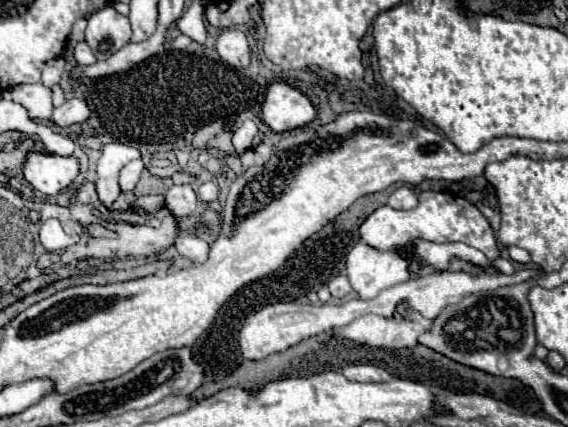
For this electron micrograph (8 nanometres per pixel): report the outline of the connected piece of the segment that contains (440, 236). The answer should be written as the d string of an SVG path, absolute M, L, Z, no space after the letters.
M420 192L418 194L418 206L414 210L402 212L394 210L390 206L382 206L376 212L372 212L364 224L360 226L362 240L376 248L376 250L408 250L408 246L420 238L428 242L466 242L468 246L474 246L476 250L482 250L486 258L500 258L500 250L496 246L494 232L490 228L488 218L468 200L454 198L444 192Z

